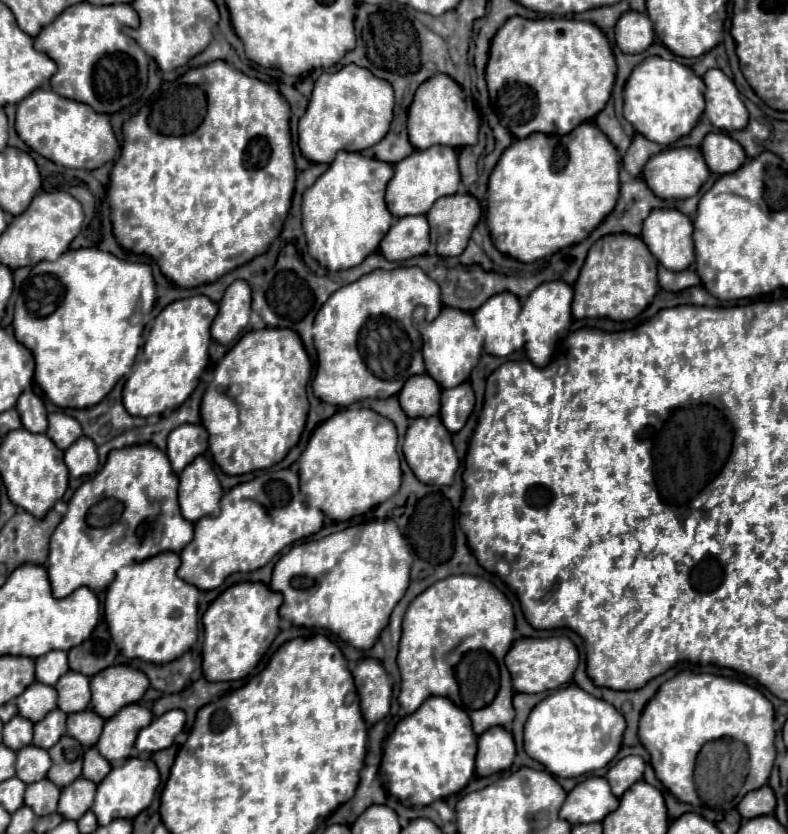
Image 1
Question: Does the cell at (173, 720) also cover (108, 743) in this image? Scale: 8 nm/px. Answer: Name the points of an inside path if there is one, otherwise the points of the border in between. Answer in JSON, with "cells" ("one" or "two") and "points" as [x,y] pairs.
{"cells":"two","points":[[135,751],[135,740],[137,739],[138,733],[144,727],[147,727],[153,721],[153,718]]}

